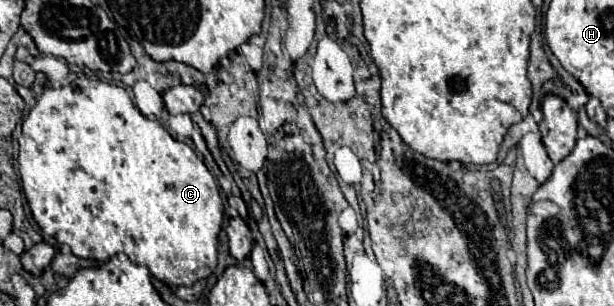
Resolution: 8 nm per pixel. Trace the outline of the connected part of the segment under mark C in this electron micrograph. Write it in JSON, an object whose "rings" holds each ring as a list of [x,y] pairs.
{"rings":[[[79,76],[71,85],[61,87],[61,89],[45,89],[45,93],[37,99],[37,105],[29,111],[27,119],[23,121],[23,137],[19,139],[19,173],[21,173],[21,183],[23,191],[27,197],[27,203],[31,207],[35,223],[41,227],[43,233],[55,237],[59,243],[69,245],[73,255],[81,259],[93,259],[93,261],[107,261],[109,257],[125,251],[133,263],[147,265],[153,277],[167,285],[193,285],[197,279],[209,277],[215,267],[217,267],[217,235],[222,230],[223,225],[223,203],[219,197],[217,183],[205,163],[195,155],[195,151],[179,139],[173,139],[169,131],[159,123],[147,119],[131,101],[129,93],[120,86],[90,79],[87,76]]]}

